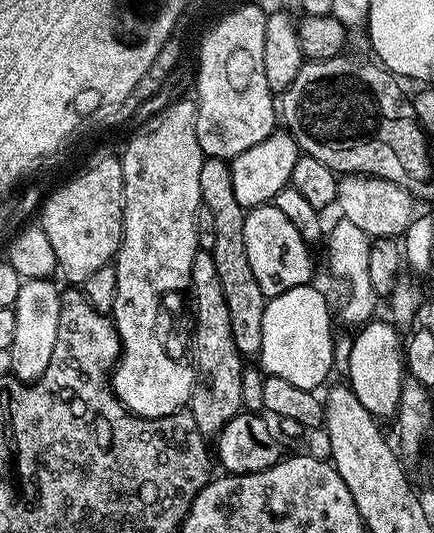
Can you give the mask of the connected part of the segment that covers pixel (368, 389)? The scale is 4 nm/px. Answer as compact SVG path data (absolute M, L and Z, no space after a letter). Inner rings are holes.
M374 319L357 330L347 355L348 384L361 400L362 407L377 419L393 418L400 406L401 389L406 380L403 356L403 338L395 324Z

